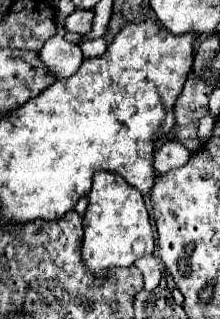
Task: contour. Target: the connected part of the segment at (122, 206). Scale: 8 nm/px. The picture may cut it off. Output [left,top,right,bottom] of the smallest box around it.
[82,172,154,278]

